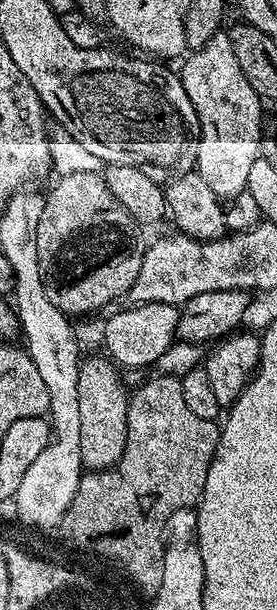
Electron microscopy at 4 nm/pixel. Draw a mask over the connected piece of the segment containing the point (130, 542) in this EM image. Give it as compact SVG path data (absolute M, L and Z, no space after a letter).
M156 373L154 377L141 383L130 395L127 404L127 439L121 460L107 470L84 473L77 484L73 504L69 504L65 516L60 520L66 534L75 538L75 542L92 544L95 549L119 556L124 566L138 579L139 585L147 591L155 590L165 573L163 537L169 516L181 508L194 507L203 497L205 476L209 476L209 464L215 459L221 429L218 421L196 416L185 405L181 377L161 373Z

